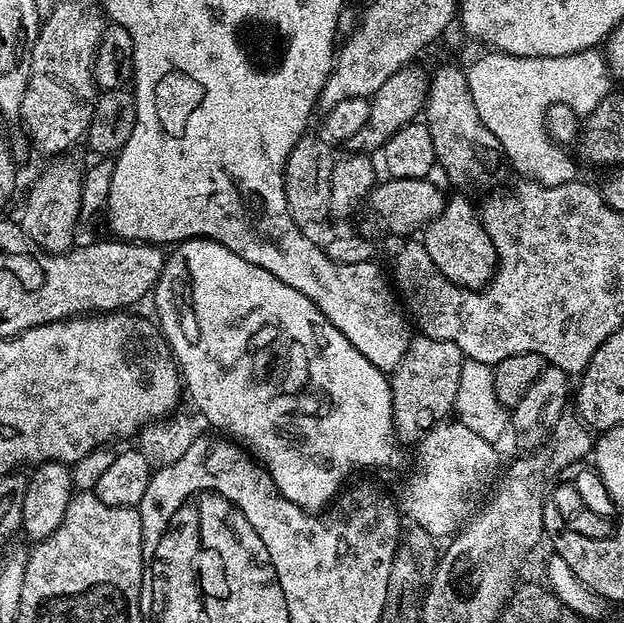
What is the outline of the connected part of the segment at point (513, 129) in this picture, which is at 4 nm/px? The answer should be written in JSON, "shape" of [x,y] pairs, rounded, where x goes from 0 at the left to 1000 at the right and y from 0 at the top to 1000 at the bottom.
{"shape":[[[776,85],[771,95],[763,95],[756,101],[756,109],[748,109],[747,119],[750,122],[750,135],[753,136],[753,156],[760,156],[760,175],[766,175],[766,188],[772,188],[772,201],[779,201],[779,207],[785,207],[785,213],[792,213],[792,220],[798,220],[801,228],[801,241],[806,254],[821,260],[821,268],[827,274],[835,274],[832,279],[841,287],[853,287],[857,294],[865,294],[872,300],[886,300],[888,297],[907,297],[918,292],[925,286],[923,271],[917,265],[915,258],[907,250],[897,246],[899,238],[893,231],[886,230],[881,218],[878,218],[878,199],[875,196],[878,188],[878,178],[889,169],[889,165],[899,165],[907,169],[917,178],[925,181],[949,181],[949,169],[962,169],[963,165],[952,165],[955,152],[936,152],[936,124],[929,127],[929,114],[936,117],[936,104],[929,104],[929,95],[926,95],[926,85],[913,85],[912,88],[902,88],[901,91],[833,91],[824,88],[804,88],[800,85]]]}

